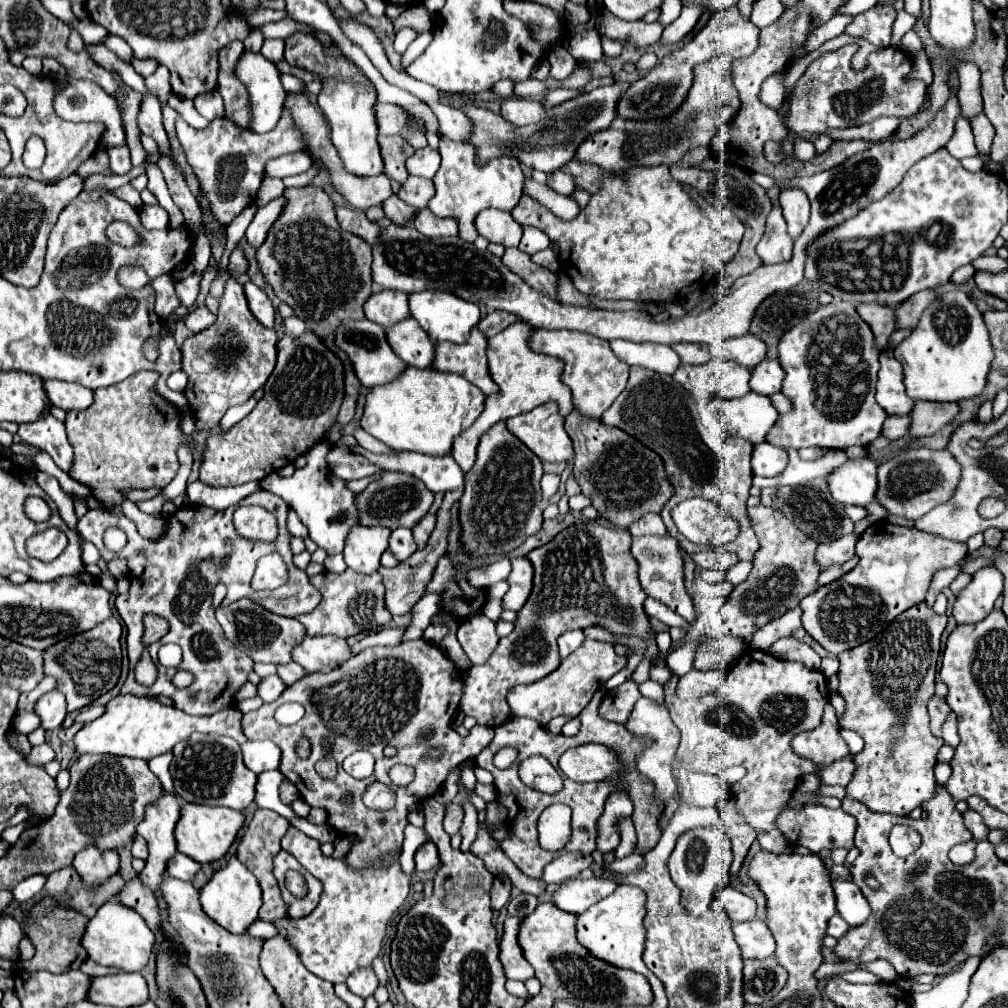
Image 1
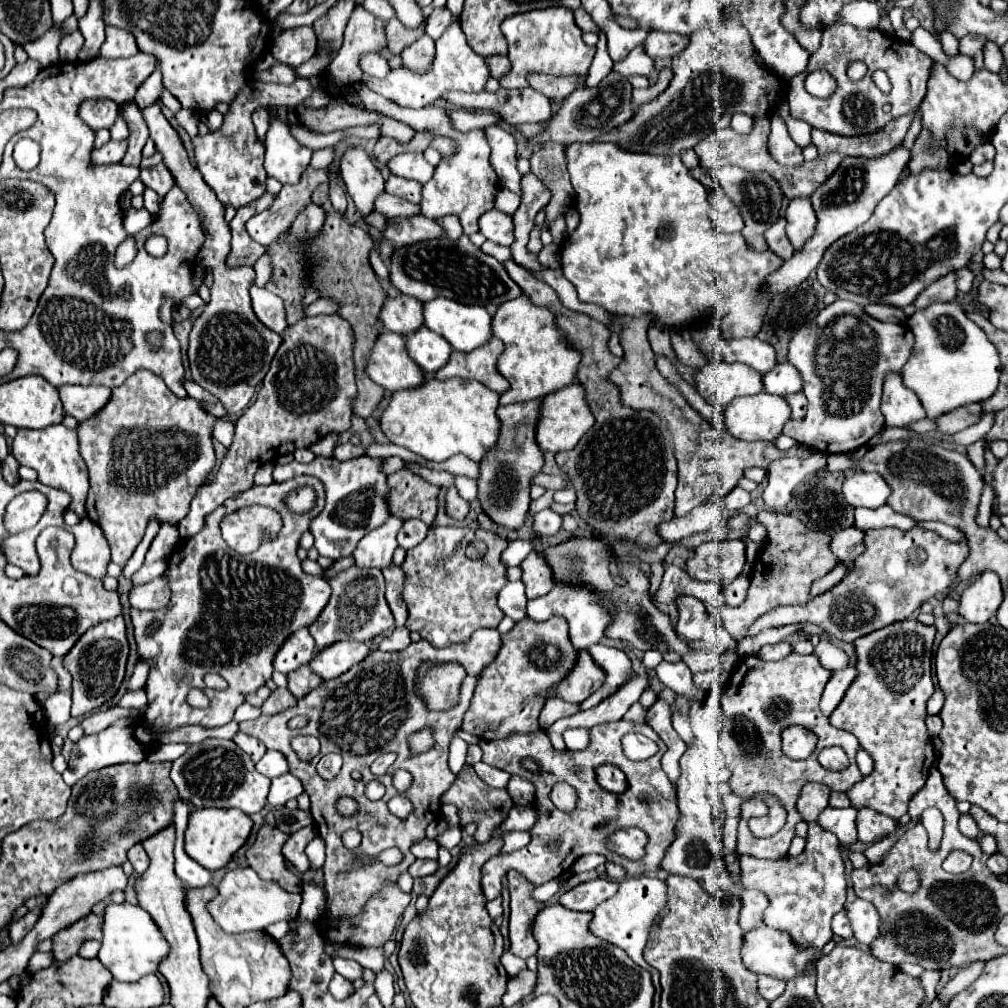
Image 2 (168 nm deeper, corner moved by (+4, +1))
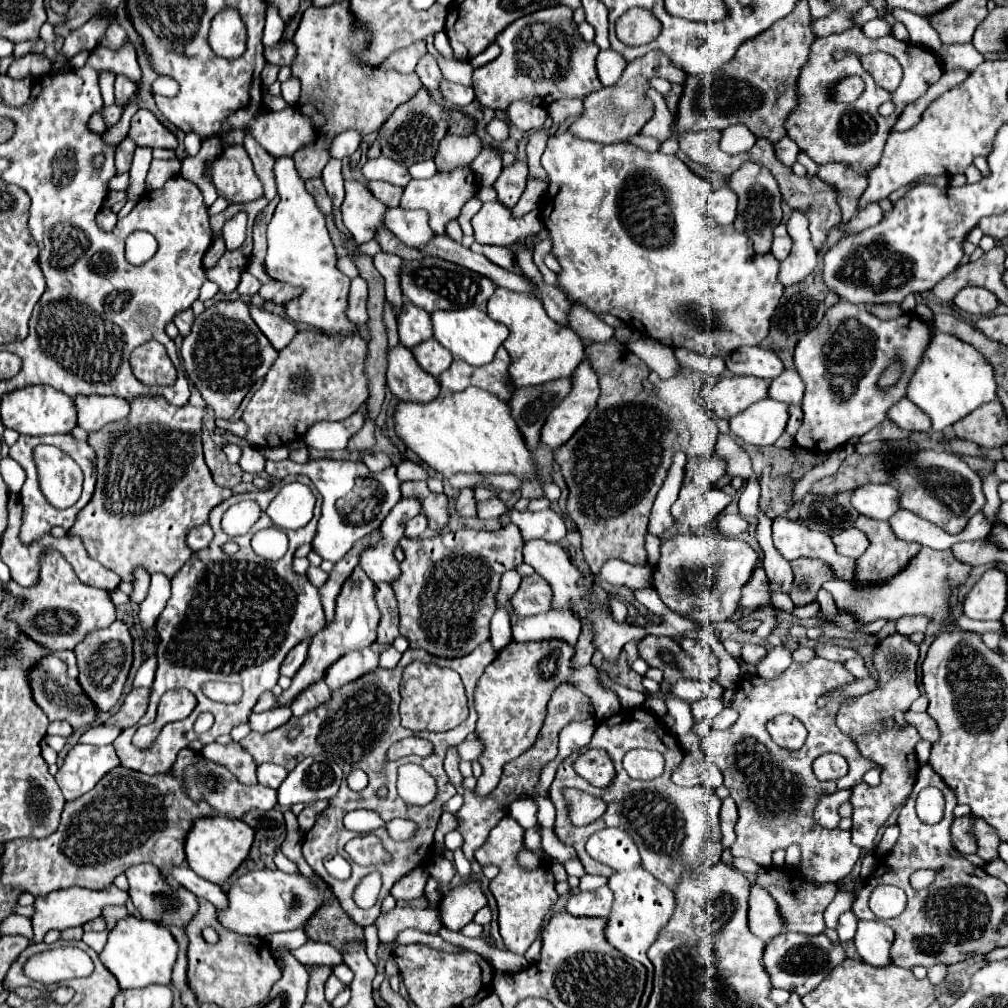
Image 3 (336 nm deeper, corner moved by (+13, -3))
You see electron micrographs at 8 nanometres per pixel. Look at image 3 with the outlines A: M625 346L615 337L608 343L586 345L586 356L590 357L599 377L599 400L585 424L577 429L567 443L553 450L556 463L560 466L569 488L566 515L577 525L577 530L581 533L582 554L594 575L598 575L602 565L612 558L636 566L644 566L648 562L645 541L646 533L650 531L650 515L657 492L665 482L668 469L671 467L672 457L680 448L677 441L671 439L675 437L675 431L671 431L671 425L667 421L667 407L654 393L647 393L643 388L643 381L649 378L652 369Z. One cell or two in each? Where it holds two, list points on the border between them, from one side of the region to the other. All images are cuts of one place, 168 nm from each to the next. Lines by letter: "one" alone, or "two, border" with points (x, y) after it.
A: one

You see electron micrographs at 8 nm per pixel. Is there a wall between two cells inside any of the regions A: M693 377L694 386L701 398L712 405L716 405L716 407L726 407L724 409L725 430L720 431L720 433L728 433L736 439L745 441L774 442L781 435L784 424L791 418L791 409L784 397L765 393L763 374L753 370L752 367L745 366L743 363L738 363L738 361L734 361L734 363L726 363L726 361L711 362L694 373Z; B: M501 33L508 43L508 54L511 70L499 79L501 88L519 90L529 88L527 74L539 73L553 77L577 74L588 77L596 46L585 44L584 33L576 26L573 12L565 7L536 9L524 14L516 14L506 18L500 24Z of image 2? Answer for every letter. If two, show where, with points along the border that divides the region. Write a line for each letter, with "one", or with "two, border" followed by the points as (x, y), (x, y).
A: two, border (763, 390), (755, 394), (735, 397), (725, 406)
B: one

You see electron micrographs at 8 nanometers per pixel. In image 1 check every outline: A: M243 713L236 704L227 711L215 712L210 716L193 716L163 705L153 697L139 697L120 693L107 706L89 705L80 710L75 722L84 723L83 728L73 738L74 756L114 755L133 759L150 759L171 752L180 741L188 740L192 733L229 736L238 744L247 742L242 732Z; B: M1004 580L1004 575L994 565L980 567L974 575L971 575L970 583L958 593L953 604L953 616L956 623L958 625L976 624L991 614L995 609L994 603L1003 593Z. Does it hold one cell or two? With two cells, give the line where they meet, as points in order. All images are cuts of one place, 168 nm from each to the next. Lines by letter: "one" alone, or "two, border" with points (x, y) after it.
A: two, border (107, 706), (104, 712), (96, 719), (84, 723)
B: one

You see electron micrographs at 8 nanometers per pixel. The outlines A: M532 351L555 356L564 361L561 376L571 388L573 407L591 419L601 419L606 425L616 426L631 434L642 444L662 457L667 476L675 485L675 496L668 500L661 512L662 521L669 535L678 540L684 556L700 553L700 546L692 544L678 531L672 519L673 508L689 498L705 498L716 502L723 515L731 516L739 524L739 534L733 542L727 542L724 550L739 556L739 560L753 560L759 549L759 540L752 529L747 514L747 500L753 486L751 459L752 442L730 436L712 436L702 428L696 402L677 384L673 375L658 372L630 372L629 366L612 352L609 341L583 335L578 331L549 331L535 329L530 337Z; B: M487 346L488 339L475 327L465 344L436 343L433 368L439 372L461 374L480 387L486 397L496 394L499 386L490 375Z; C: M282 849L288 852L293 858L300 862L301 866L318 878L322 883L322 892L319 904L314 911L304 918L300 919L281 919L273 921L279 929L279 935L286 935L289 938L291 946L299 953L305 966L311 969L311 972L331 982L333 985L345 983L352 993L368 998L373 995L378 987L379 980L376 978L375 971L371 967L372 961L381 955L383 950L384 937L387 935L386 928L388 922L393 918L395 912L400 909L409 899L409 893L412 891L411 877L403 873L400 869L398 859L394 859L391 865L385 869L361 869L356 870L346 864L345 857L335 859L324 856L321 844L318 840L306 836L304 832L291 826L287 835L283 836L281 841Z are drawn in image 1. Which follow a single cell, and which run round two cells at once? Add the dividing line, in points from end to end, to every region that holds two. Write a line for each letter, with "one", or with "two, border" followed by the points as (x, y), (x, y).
A: two, border (628, 380), (621, 392), (601, 414), (601, 418)
B: one
C: two, border (370, 967), (355, 969), (347, 976), (345, 982)

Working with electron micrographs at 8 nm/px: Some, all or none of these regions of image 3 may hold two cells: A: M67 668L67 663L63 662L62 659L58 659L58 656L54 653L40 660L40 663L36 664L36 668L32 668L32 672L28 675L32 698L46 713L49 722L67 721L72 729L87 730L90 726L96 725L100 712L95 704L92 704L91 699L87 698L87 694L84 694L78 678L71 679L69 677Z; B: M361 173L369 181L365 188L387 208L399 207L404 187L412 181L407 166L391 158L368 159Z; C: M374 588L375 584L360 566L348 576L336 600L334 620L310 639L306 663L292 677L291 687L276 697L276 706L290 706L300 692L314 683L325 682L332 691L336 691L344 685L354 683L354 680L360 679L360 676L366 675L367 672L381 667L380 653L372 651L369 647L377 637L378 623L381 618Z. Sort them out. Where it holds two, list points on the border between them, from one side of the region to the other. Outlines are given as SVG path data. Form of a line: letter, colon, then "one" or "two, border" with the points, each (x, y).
A: one
B: two, border (369, 181), (374, 179), (385, 180), (403, 188)
C: two, border (368, 647), (344, 653), (326, 670), (323, 676), (324, 681)

